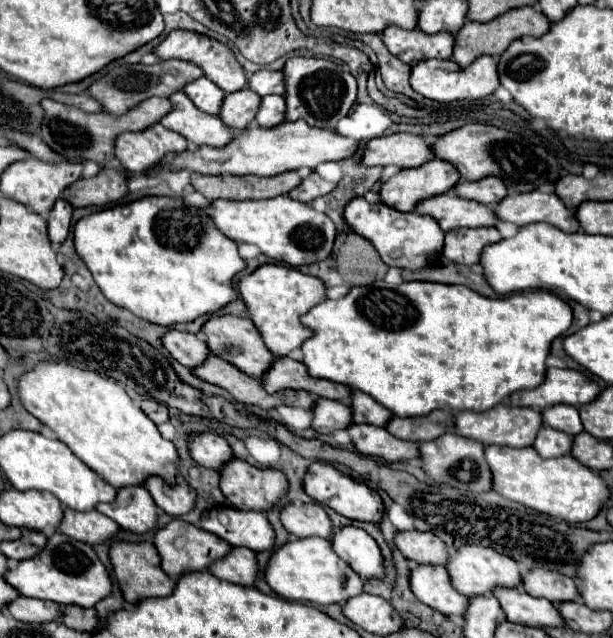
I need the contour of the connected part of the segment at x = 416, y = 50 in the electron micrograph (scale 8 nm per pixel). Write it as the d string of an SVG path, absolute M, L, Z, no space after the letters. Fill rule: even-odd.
M388 26L382 32L382 40L388 50L408 66L430 58L450 60L454 54L454 36L448 32L424 34L422 30L402 30L398 26Z

